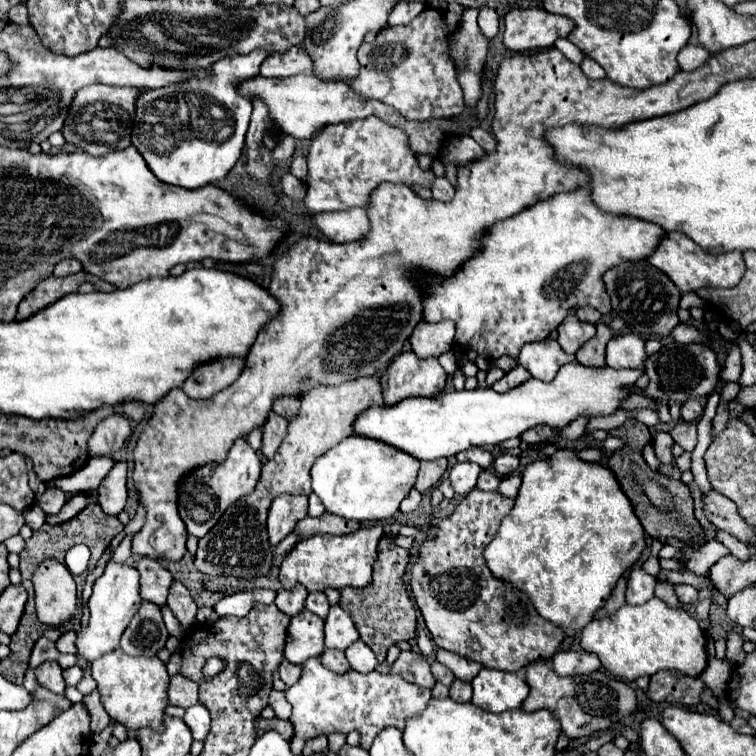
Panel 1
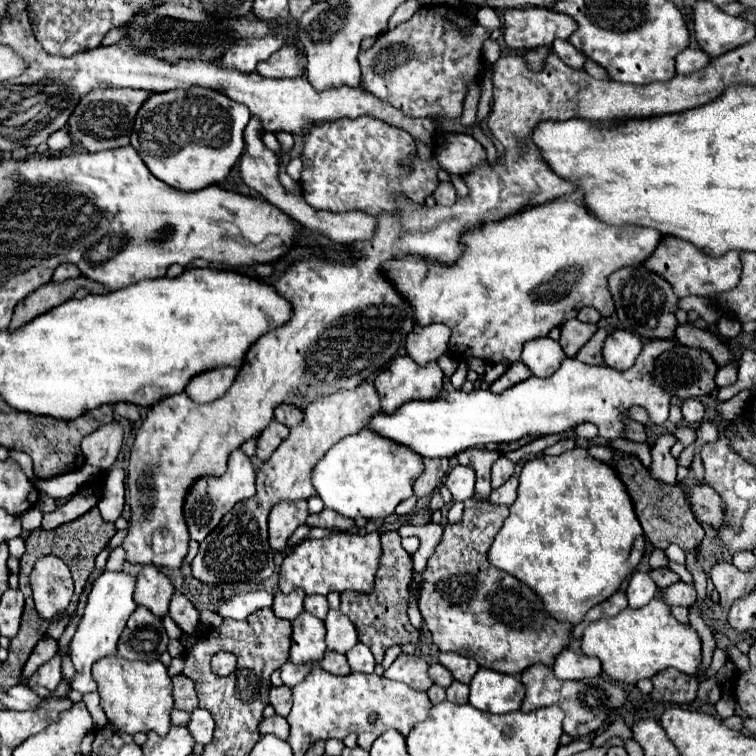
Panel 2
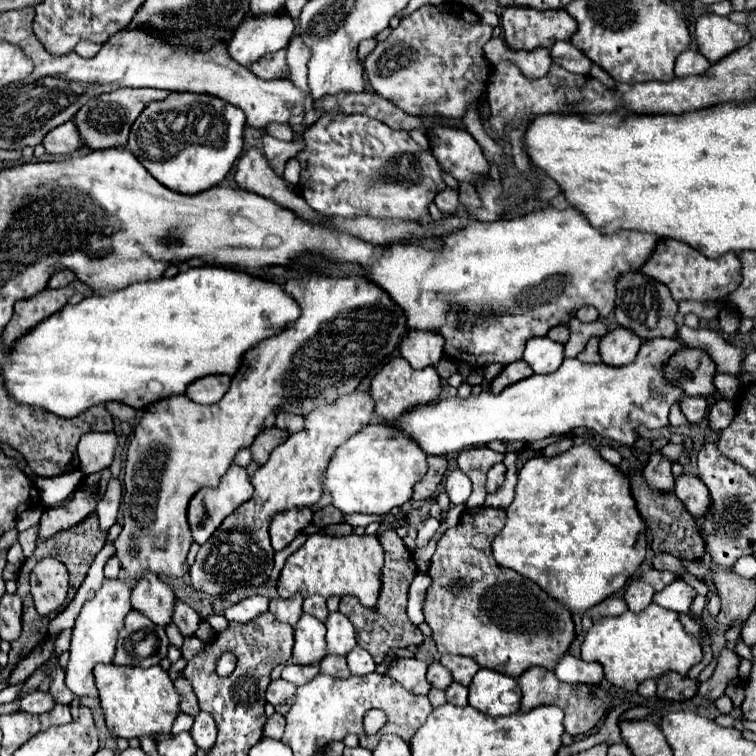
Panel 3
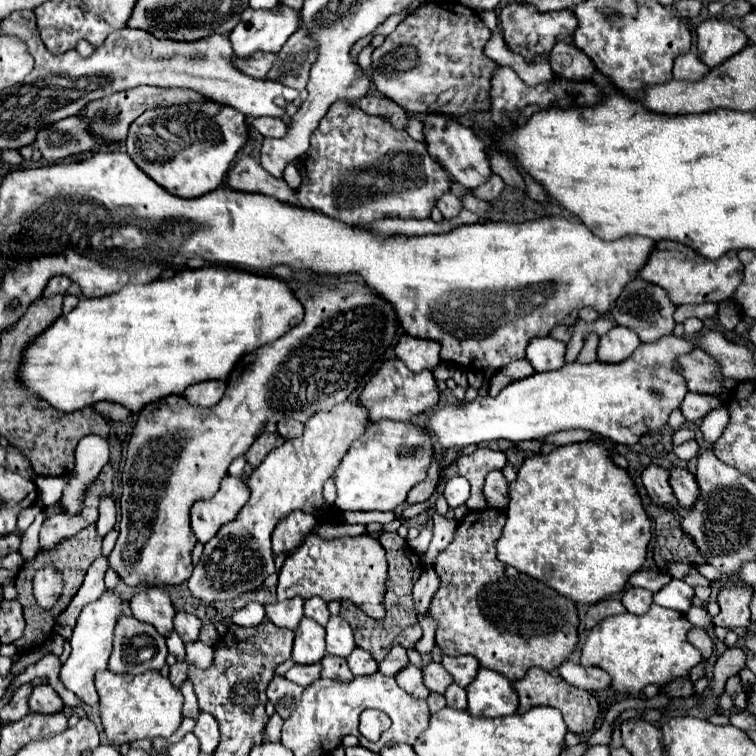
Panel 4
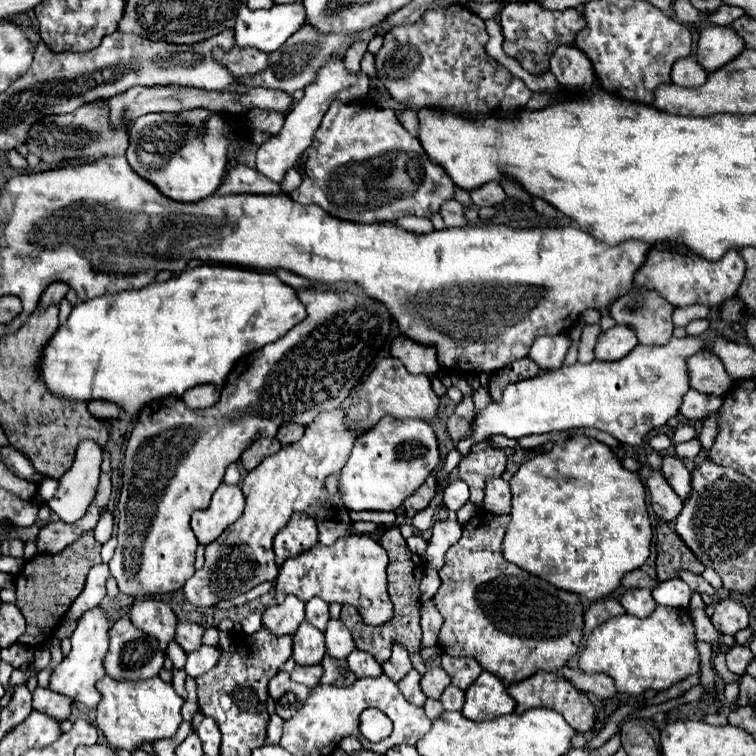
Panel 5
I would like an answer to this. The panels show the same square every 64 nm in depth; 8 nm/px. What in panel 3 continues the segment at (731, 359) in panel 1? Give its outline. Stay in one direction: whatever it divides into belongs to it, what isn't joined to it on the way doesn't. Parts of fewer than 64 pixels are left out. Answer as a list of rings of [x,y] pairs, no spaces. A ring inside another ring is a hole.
[[[718,374],[718,376],[716,376],[716,388],[718,388],[718,392],[722,392],[724,398],[732,400],[732,398],[736,398],[738,392],[740,392],[740,382],[738,382],[736,376]]]

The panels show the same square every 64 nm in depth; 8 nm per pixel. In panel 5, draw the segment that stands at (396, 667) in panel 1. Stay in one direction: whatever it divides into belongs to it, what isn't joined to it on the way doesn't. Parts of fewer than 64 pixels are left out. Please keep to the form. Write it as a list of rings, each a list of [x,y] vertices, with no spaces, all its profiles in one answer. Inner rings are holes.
[[[410,670],[410,672],[398,682],[398,688],[400,688],[400,692],[404,694],[404,698],[406,698],[408,702],[412,702],[414,706],[424,706],[426,696],[424,696],[422,690],[420,690],[420,674],[418,674],[418,670]]]

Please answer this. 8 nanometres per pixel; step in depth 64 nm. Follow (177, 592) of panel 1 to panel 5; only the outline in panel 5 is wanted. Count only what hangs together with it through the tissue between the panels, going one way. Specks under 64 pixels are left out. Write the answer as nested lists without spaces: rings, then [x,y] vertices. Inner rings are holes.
[[[178,622],[176,642],[182,646],[186,654],[190,654],[202,646],[202,634],[204,634],[202,626],[192,624],[192,622]]]

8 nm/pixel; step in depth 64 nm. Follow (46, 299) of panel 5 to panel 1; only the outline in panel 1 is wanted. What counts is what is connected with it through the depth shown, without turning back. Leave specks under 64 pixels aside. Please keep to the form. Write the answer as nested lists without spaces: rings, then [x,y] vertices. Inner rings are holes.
[[[68,258],[68,260],[60,260],[60,262],[56,264],[54,276],[70,276],[70,274],[76,274],[76,272],[80,272],[80,270],[82,270],[82,264],[80,264],[78,260]]]

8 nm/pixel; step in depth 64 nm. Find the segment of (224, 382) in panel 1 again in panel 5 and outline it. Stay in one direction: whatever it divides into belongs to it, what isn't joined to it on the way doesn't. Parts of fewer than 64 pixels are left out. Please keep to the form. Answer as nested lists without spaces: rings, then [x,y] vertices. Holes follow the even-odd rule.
[[[202,384],[184,392],[182,400],[188,408],[210,408],[220,398],[220,386]]]

